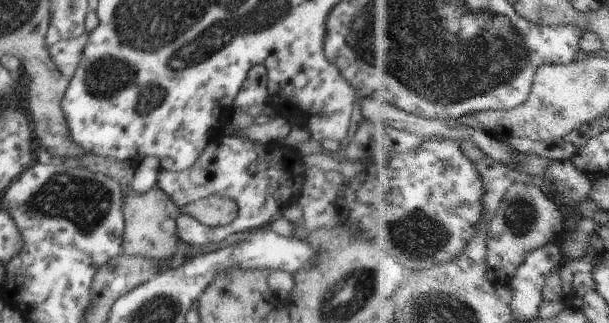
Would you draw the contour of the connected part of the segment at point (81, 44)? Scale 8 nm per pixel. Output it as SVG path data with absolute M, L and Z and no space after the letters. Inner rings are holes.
M88 33L72 39L61 39L57 43L48 47L48 53L56 64L58 71L71 78L79 66L88 39Z

